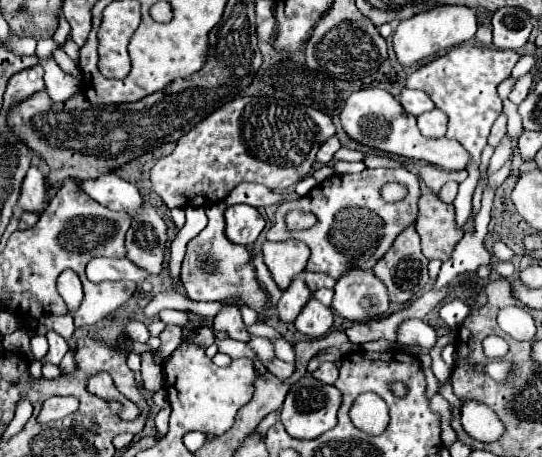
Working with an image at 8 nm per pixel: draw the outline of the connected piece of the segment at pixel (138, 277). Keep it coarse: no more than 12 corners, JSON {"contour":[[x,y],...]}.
{"contour":[[96,258],[86,268],[90,282],[132,280],[148,272],[128,258]]}

